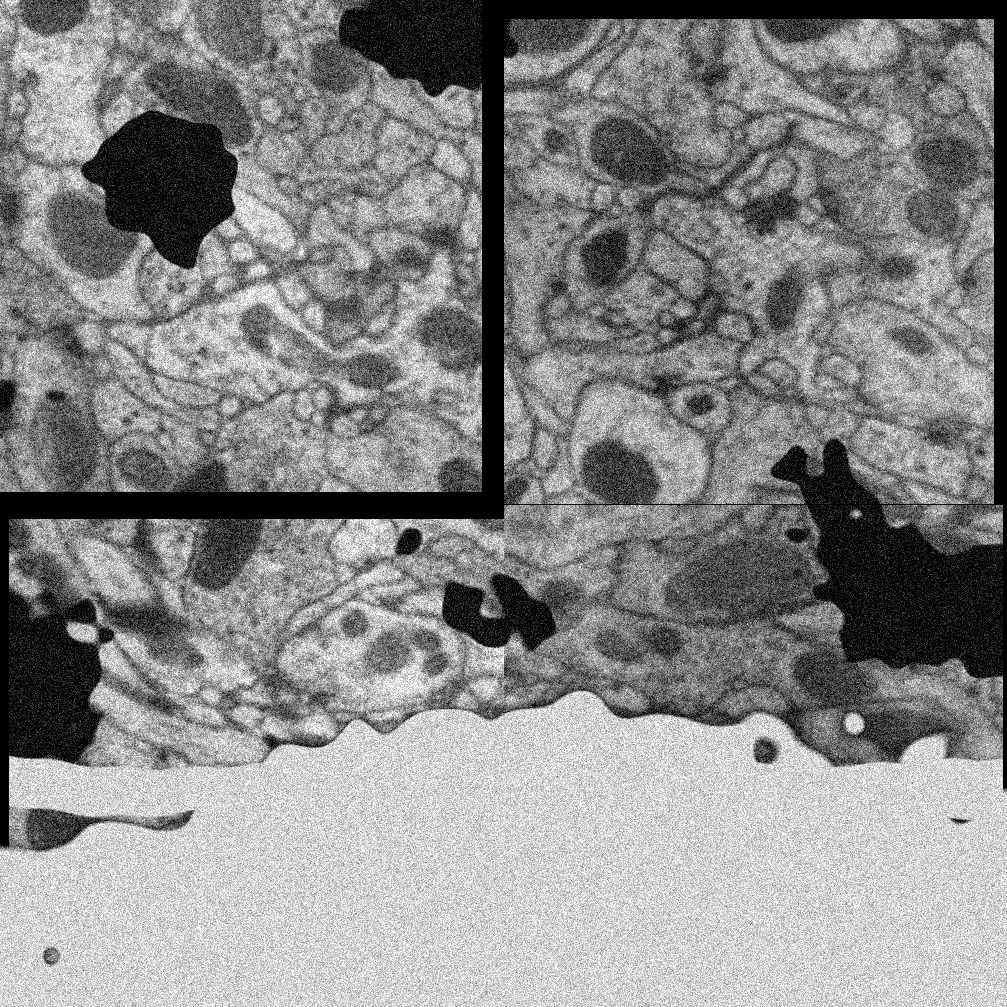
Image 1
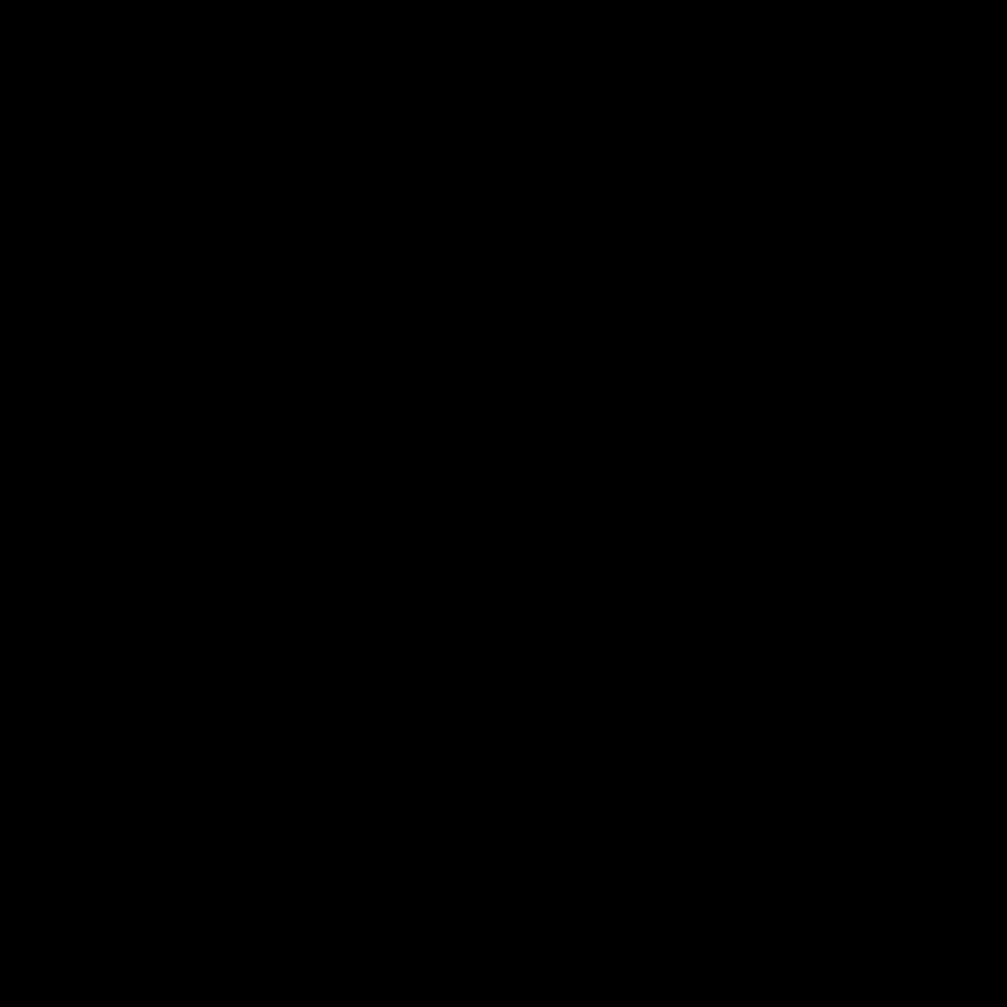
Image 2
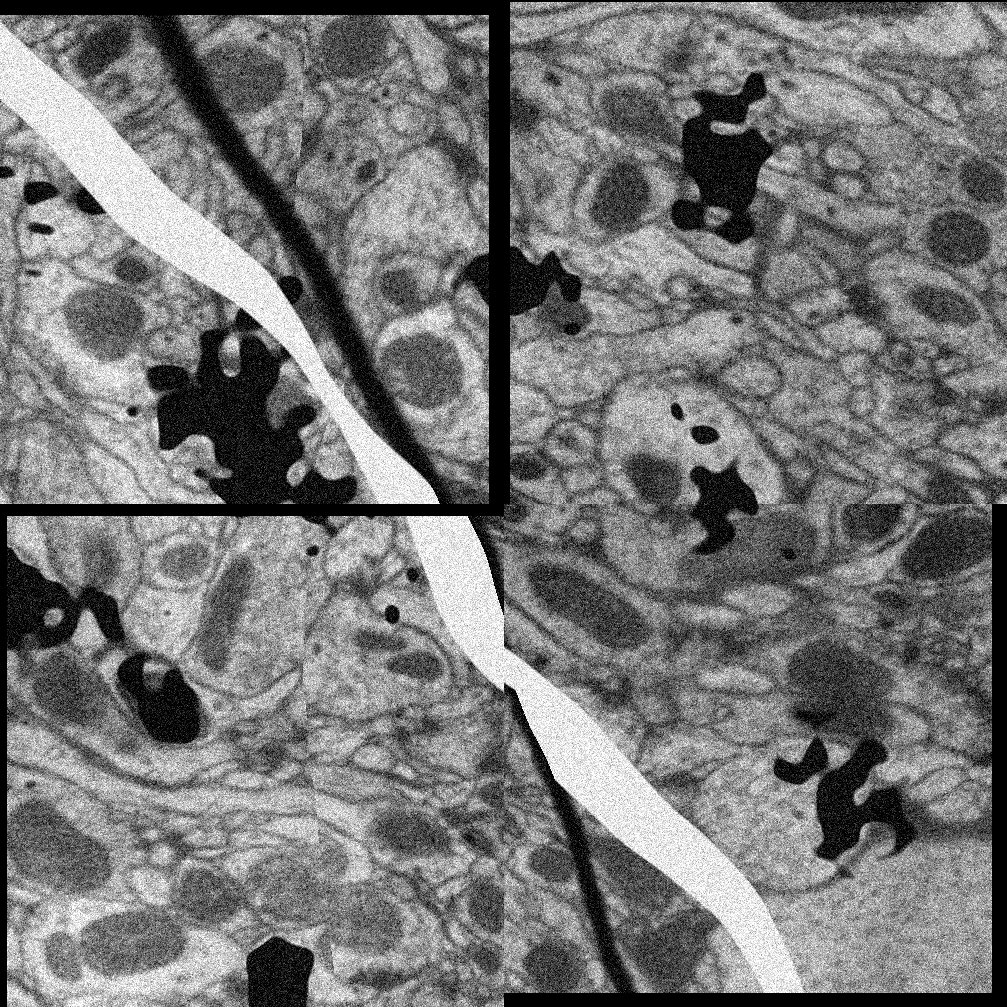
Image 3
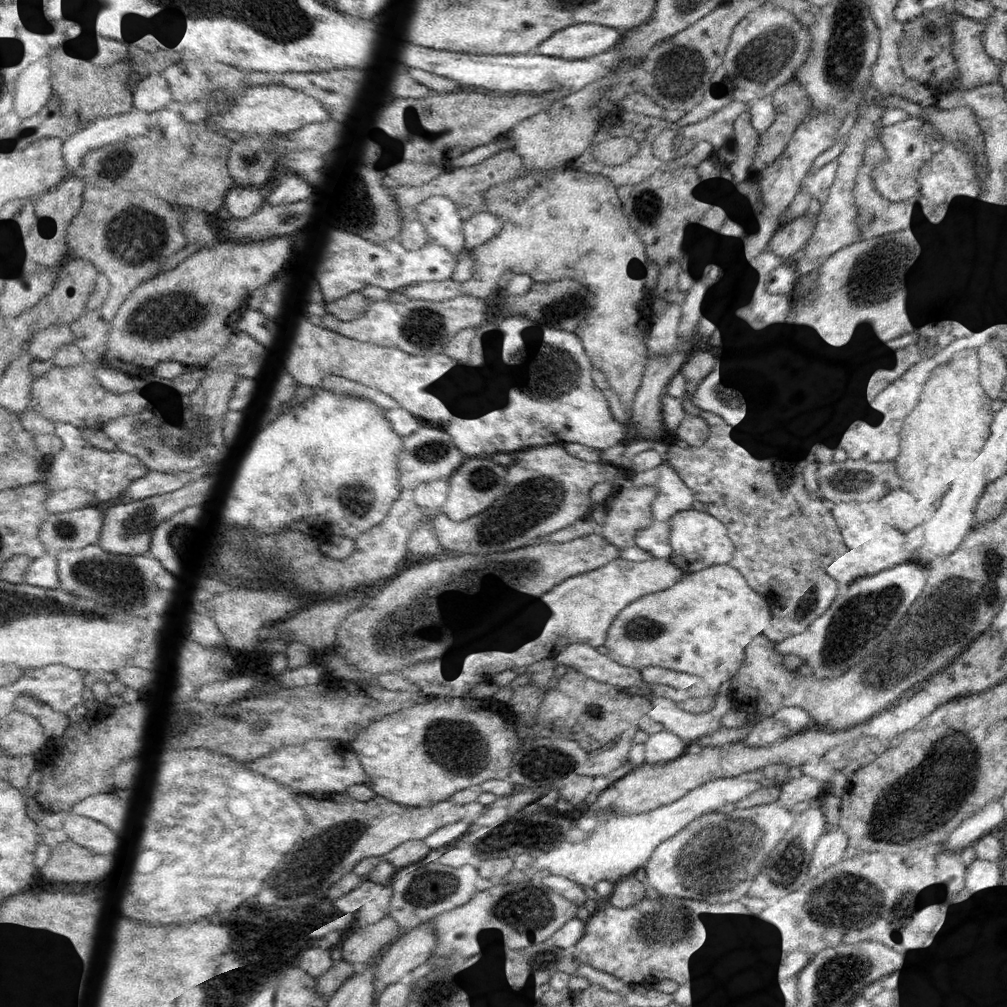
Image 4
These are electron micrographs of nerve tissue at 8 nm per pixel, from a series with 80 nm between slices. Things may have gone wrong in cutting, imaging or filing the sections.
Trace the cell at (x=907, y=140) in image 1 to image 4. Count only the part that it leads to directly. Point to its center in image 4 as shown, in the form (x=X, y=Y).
(x=154, y=91)

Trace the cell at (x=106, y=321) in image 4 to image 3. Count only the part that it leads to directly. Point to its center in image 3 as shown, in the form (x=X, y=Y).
(x=971, y=243)

